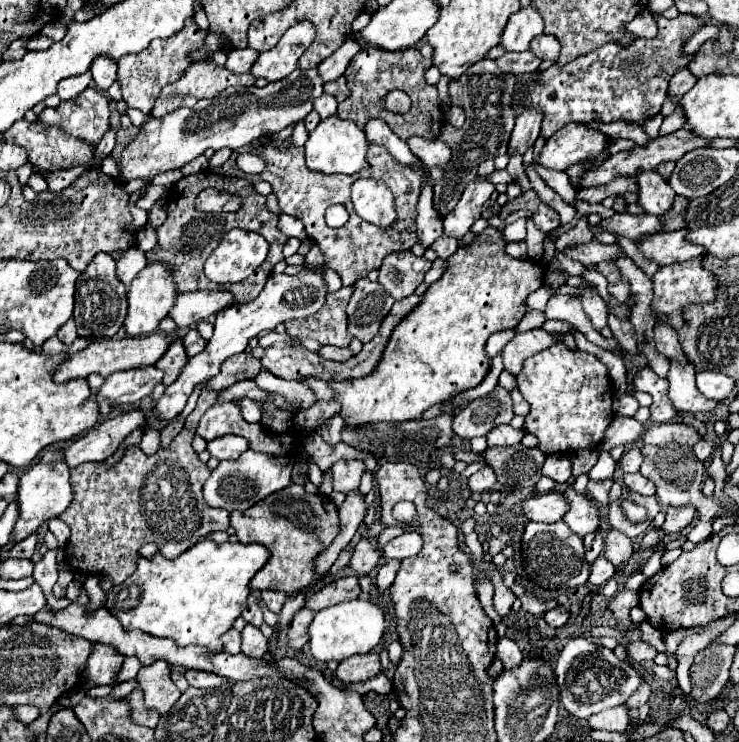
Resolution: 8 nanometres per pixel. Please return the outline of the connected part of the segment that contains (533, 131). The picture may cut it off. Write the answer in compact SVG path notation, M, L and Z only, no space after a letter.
M522 111L516 117L516 125L512 129L512 137L508 143L508 157L520 153L524 155L524 151L528 151L530 147L534 147L534 141L540 137L540 115L538 111Z

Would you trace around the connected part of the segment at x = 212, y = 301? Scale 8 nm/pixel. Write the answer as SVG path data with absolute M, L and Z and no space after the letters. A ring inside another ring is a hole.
M188 291L176 297L174 307L168 317L174 319L178 327L192 327L198 321L208 319L210 315L222 311L232 303L232 295L228 291Z

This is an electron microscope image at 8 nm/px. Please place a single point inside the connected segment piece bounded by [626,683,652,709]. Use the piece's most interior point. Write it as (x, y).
(641, 696)

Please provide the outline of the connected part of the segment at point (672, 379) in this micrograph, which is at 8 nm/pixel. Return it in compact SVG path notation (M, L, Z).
M670 363L670 371L668 371L668 383L670 383L670 391L668 397L674 403L676 411L690 411L690 413L698 413L698 411L712 411L716 407L716 401L706 399L696 383L694 383L694 367L692 363L688 363L686 367L678 365L678 363Z

